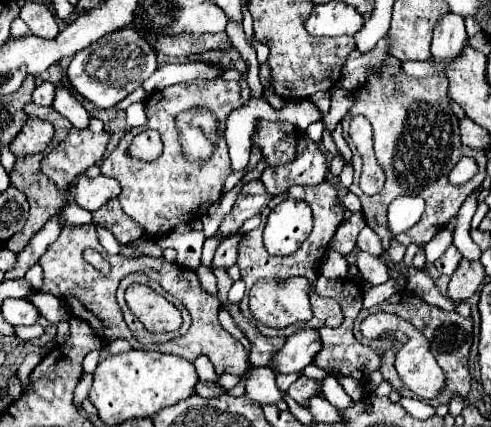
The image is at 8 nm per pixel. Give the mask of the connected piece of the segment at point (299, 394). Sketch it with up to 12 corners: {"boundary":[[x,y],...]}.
{"boundary":[[300,376],[288,390],[300,406],[322,396],[320,382]]}

